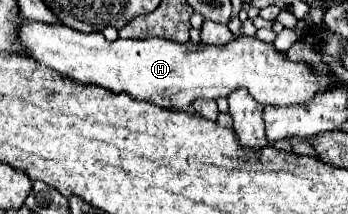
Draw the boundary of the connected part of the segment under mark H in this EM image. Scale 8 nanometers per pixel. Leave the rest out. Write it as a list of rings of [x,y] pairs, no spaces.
[[[24,20],[18,28],[18,42],[28,58],[56,70],[74,84],[94,84],[112,92],[124,92],[168,110],[184,110],[196,98],[216,100],[236,88],[246,88],[260,104],[302,104],[332,82],[330,78],[316,76],[304,62],[286,60],[286,54],[278,52],[272,44],[248,36],[220,48],[194,42],[176,44],[158,36],[108,42],[102,32],[86,34],[62,24]]]

